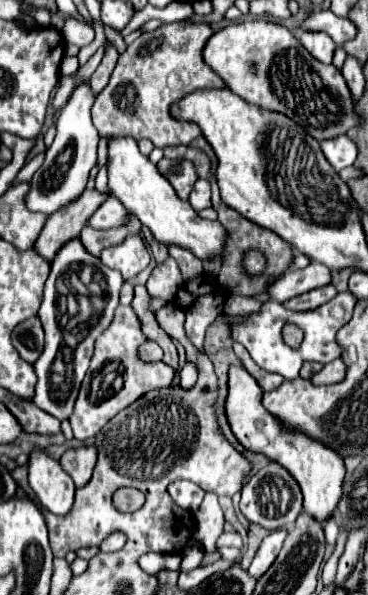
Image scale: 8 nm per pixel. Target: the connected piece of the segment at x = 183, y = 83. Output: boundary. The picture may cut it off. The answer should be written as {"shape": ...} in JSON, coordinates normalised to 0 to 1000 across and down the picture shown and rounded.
{"shape":[[[489,34],[467,40],[440,40],[418,54],[391,54],[375,67],[364,67],[337,91],[326,91],[321,108],[310,114],[310,124],[299,131],[299,141],[277,158],[261,165],[250,178],[250,205],[272,229],[359,229],[370,235],[413,235],[424,249],[451,249],[451,245],[484,245],[500,242],[511,245],[527,232],[543,229],[538,212],[516,205],[484,205],[462,195],[457,182],[467,171],[489,168],[500,158],[516,158],[538,148],[609,148],[603,131],[549,104],[549,77],[560,74],[560,64],[571,64],[576,47],[560,37],[522,37],[522,34]]]}

